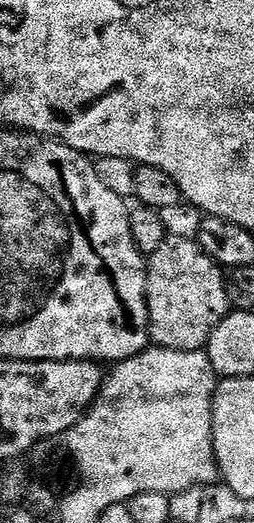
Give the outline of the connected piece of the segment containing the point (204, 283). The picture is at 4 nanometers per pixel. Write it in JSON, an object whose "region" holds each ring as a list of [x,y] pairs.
{"region":[[[169,236],[156,253],[149,256],[146,277],[146,304],[150,307],[150,338],[157,346],[177,351],[201,351],[210,342],[220,321],[232,310],[232,291],[227,276],[197,239]]]}

